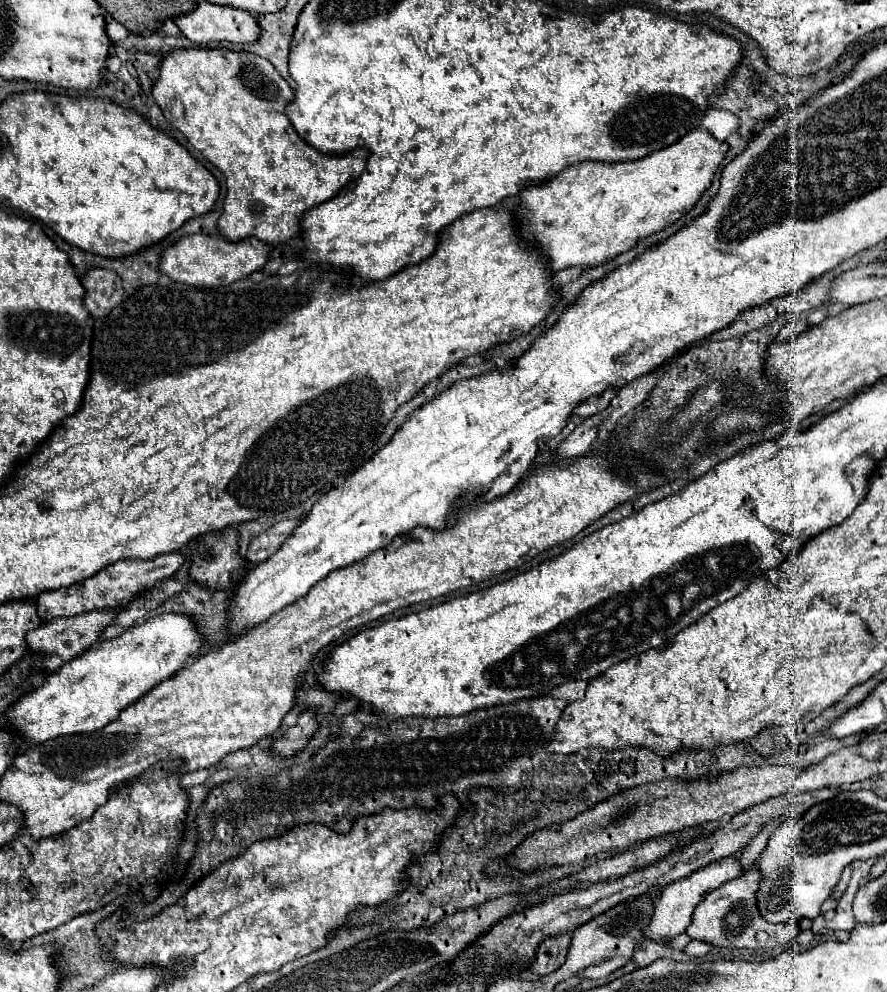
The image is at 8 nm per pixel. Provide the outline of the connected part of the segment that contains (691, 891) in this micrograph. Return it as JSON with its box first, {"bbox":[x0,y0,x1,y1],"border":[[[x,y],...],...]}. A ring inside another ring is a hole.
{"bbox":[647,855,743,941],"border":[[[731,855],[727,859],[721,859],[721,861],[713,861],[711,865],[691,873],[689,877],[683,877],[679,879],[677,883],[669,883],[663,891],[661,891],[661,897],[655,905],[655,911],[653,911],[653,919],[649,923],[649,929],[647,929],[647,937],[653,939],[653,941],[659,941],[659,939],[667,939],[667,937],[675,937],[675,935],[681,935],[685,933],[685,929],[691,925],[693,921],[693,913],[695,913],[695,907],[705,899],[705,895],[709,891],[715,891],[719,889],[721,885],[725,885],[727,881],[739,877],[743,873],[743,865],[739,861],[737,855]]]}

